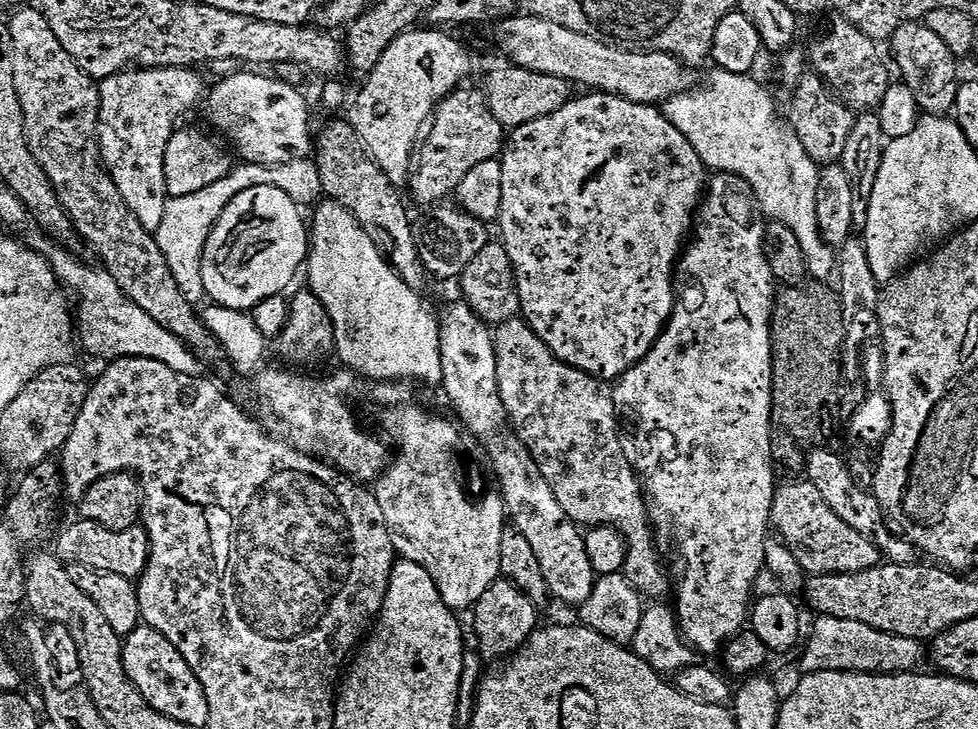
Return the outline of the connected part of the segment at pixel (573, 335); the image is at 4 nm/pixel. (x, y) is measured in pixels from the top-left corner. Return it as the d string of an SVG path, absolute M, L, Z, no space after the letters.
M595 90L584 95L588 96L577 95L569 100L566 106L562 106L562 110L546 114L546 118L538 118L520 128L511 129L500 160L502 206L498 221L501 236L499 239L510 254L523 319L536 331L538 338L542 338L542 342L546 342L550 351L572 368L582 370L597 380L615 382L642 358L646 358L646 354L654 346L656 339L663 334L664 327L672 317L672 307L676 305L677 298L674 291L674 273L678 257L693 231L694 217L706 192L706 169L694 146L686 142L682 130L674 130L674 126L664 117L663 111L657 105L630 102L621 96Z

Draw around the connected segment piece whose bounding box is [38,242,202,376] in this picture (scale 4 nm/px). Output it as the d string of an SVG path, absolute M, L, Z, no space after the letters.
M56 242L39 245L41 256L48 259L48 263L56 272L57 280L63 282L69 289L80 295L80 316L78 312L78 336L84 339L88 352L92 356L105 356L105 361L111 362L121 356L137 356L150 358L154 362L162 362L162 366L170 366L180 376L200 376L202 361L187 348L166 326L158 326L146 310L134 306L130 298L122 294L118 282L108 272L97 270L91 272L76 256L67 252L67 247Z

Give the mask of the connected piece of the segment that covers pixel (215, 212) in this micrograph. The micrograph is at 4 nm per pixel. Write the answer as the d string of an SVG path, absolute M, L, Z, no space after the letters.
M245 164L233 167L226 178L214 182L204 190L195 191L186 197L174 197L169 199L166 206L166 214L162 218L162 226L158 226L155 232L158 246L163 248L165 256L168 257L168 265L176 276L178 286L184 291L184 297L193 302L199 301L199 296L205 295L204 283L202 282L202 258L204 247L210 238L212 228L222 218L222 210L230 206L230 202L242 190L250 190L254 186L262 186L260 180L264 176L272 176L269 168L263 164Z

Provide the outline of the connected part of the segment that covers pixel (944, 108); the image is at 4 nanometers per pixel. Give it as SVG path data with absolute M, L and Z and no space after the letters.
M921 21L904 23L890 41L894 60L902 74L901 81L911 88L919 109L929 115L947 115L957 105L960 78L952 73L948 63L954 60L942 38Z

